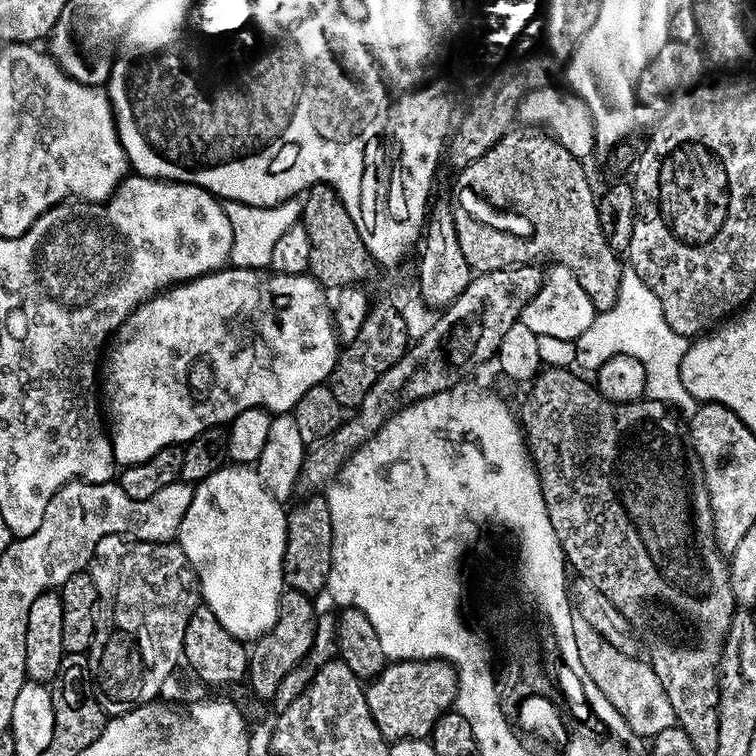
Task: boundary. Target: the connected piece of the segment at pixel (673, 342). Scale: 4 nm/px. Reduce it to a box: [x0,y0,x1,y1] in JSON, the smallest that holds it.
[574,268,698,418]

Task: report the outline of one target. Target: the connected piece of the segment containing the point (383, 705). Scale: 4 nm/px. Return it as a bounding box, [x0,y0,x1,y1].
[364,660,456,740]

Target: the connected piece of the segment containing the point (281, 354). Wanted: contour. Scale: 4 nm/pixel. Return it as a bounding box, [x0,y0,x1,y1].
[102,266,338,466]

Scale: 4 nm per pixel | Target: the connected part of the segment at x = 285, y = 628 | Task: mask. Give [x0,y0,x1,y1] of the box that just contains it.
[247,590,318,702]

